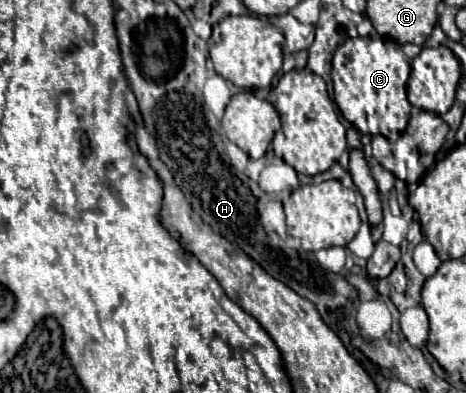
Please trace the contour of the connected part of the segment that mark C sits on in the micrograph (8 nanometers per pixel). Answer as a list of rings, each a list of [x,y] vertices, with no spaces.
[[[366,36],[350,38],[338,46],[332,60],[334,102],[342,116],[362,134],[382,134],[390,142],[398,140],[410,120],[410,102],[406,98],[406,80],[410,74],[410,60],[396,40]]]

